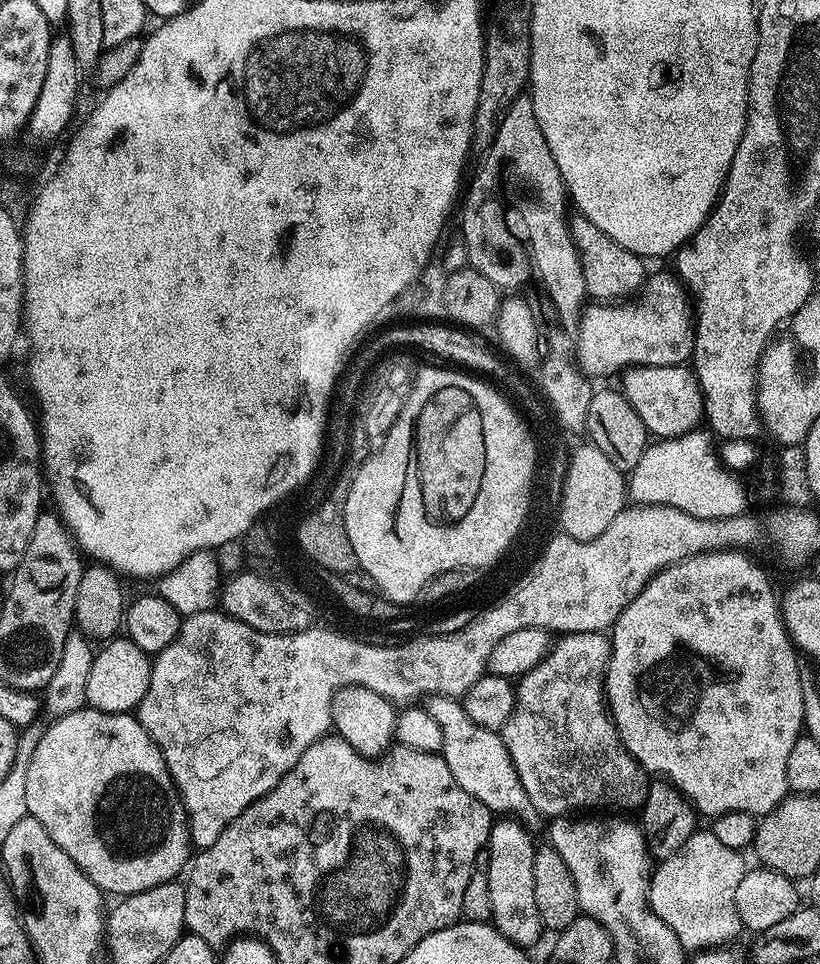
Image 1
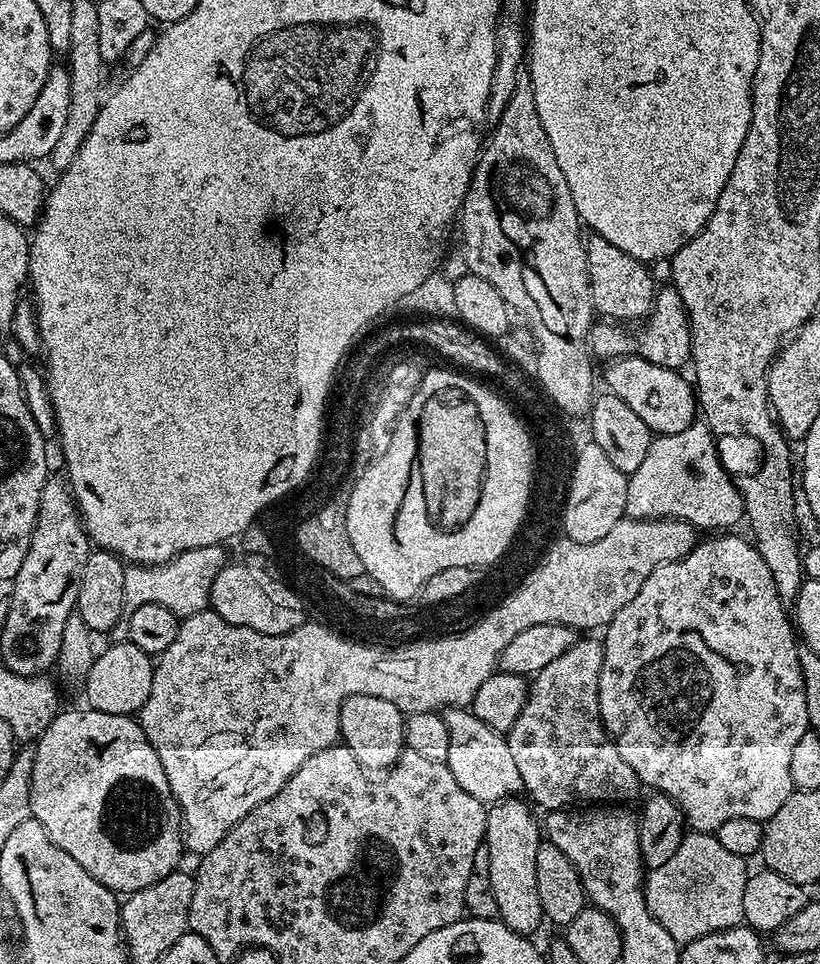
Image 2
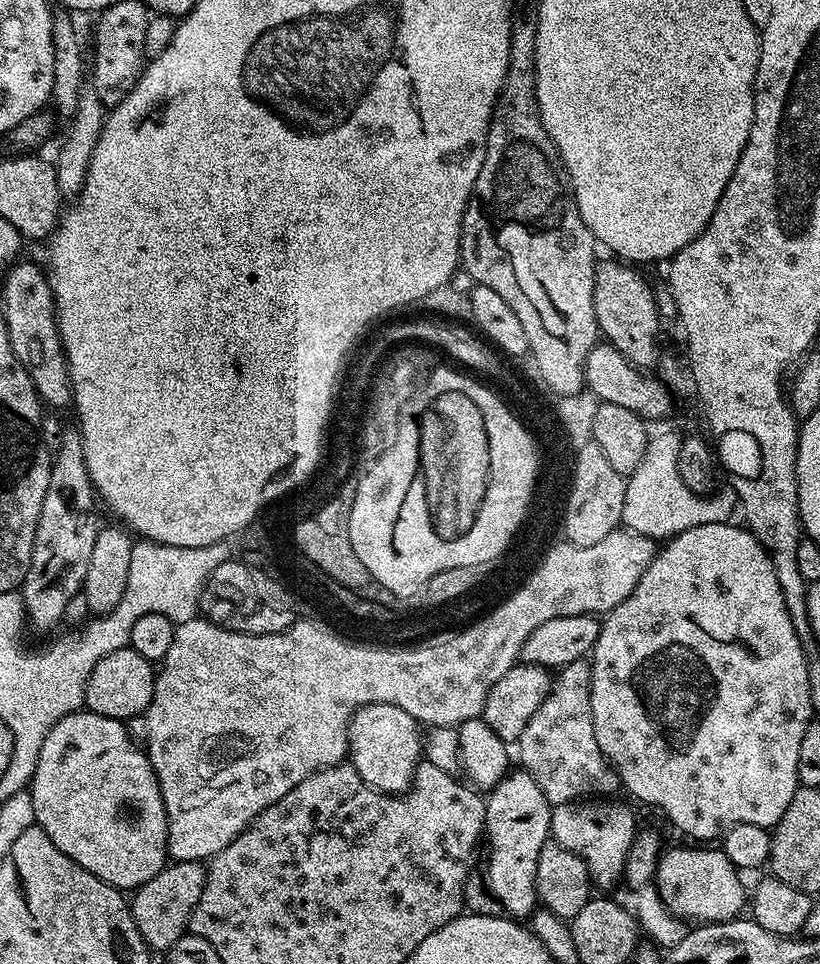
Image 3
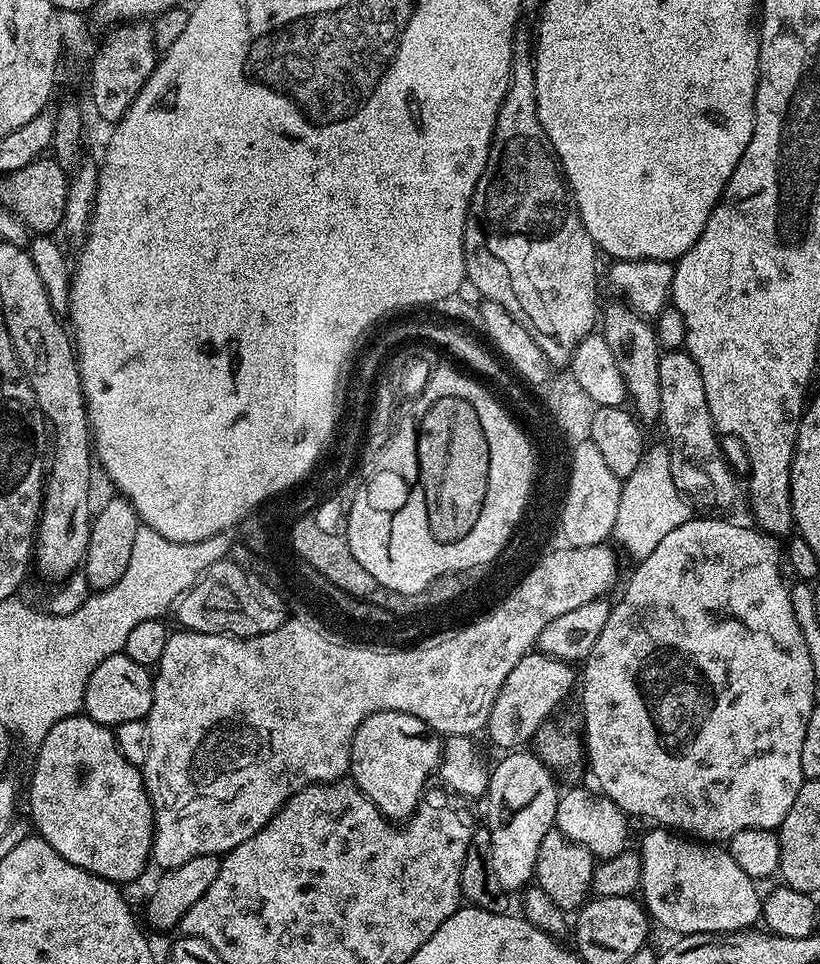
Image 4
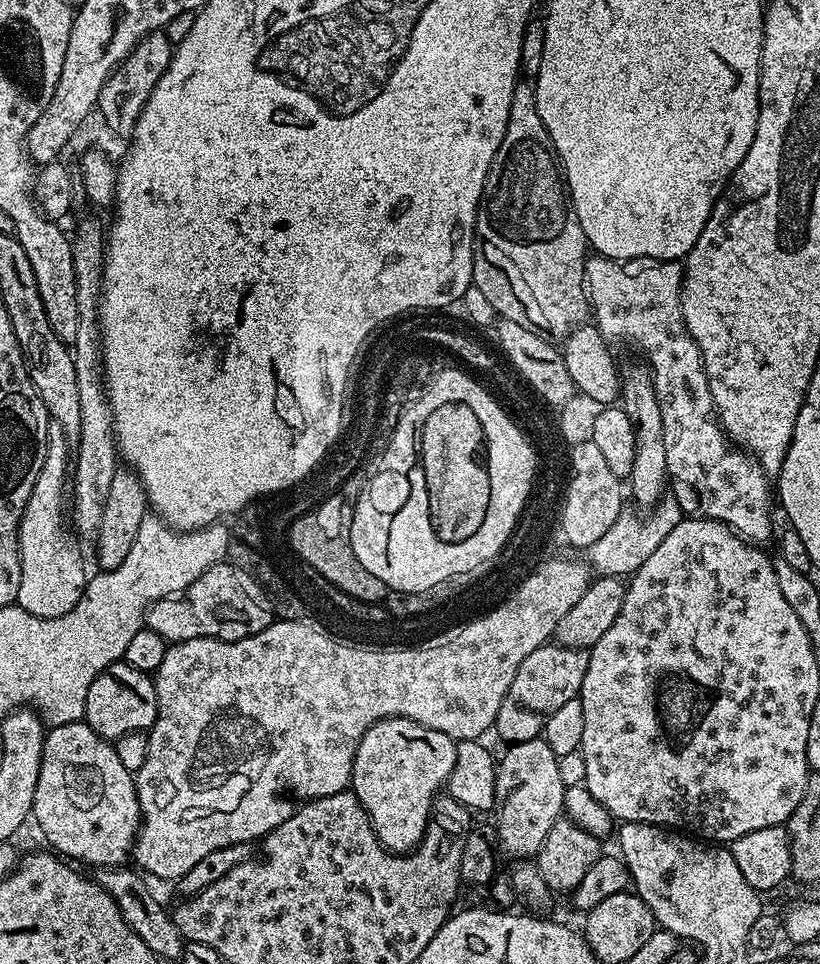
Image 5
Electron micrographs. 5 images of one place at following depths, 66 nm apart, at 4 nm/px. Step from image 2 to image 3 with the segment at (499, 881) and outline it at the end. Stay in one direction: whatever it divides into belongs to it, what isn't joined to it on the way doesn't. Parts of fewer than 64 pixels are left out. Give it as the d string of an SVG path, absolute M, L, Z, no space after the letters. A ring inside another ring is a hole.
M523 770L509 771L486 796L486 844L488 840L492 847L486 863L488 885L494 898L500 900L501 909L520 922L527 921L538 907L538 854L542 854L542 846L550 840L552 809L553 805L542 794L538 782L534 782L531 774Z

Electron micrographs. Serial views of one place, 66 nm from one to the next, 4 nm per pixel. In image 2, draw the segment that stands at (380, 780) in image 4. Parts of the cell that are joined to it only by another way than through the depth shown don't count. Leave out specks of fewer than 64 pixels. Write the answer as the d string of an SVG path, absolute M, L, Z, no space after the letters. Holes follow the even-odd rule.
M354 694L345 698L340 707L340 740L345 748L351 750L354 758L358 758L365 770L387 770L396 763L400 753L405 751L405 719L405 713L394 706L394 702L386 702L386 698Z

